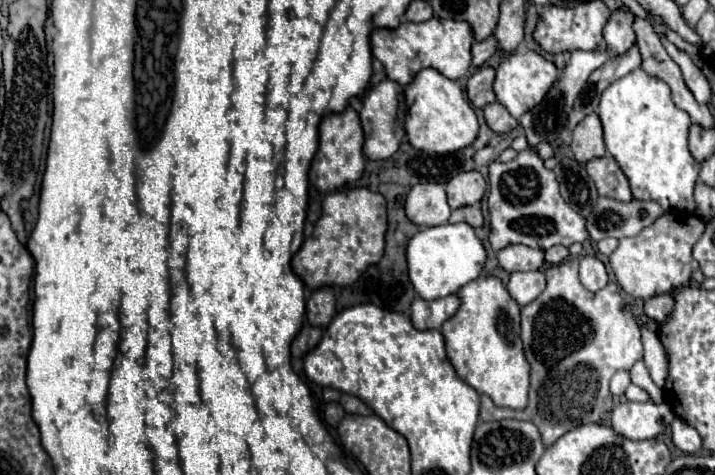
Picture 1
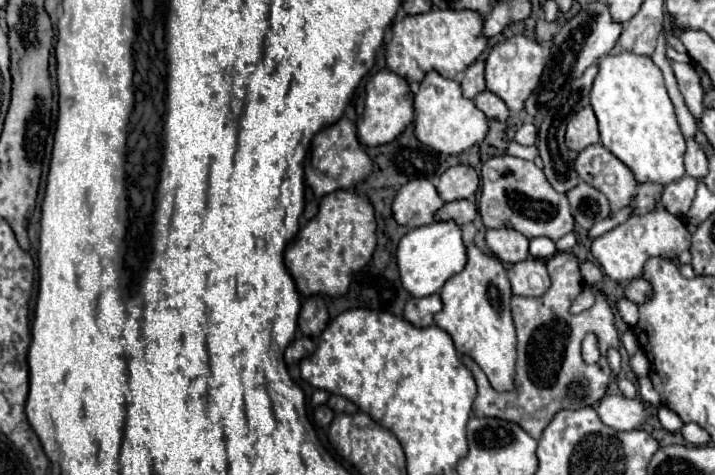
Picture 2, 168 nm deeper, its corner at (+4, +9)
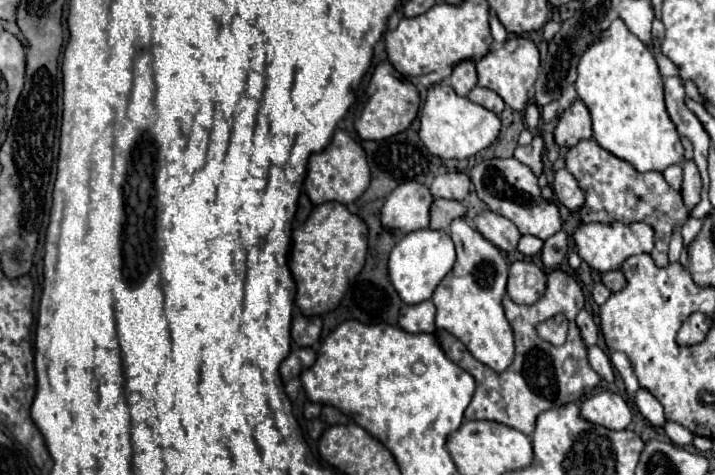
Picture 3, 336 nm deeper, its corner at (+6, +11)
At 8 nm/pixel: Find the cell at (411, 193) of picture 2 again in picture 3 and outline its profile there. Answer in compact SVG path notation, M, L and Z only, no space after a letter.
M417 182L399 184L381 208L381 224L385 230L409 234L429 226L429 208L433 196L427 186Z

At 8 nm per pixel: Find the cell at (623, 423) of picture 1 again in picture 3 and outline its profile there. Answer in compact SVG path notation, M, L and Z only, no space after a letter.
M597 392L579 404L581 418L609 430L625 430L631 422L631 410L627 402L615 392Z

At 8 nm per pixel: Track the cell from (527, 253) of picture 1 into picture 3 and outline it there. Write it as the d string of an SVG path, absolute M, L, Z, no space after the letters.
M485 210L485 212L477 214L473 222L475 222L475 228L497 248L501 248L505 252L517 250L517 242L521 238L521 234L519 234L517 226L511 220L507 220L505 216Z

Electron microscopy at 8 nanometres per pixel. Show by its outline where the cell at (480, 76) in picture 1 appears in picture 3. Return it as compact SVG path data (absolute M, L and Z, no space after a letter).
M471 60L467 62L461 62L453 68L453 74L451 74L451 88L459 94L459 96L467 96L471 88L475 88L477 84L477 70L475 70L475 64Z

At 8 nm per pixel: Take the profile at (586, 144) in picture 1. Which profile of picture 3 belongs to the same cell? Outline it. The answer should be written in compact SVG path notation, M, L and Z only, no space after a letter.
M575 100L569 108L559 114L559 122L553 136L559 148L571 148L579 140L587 140L593 136L591 114L581 100Z

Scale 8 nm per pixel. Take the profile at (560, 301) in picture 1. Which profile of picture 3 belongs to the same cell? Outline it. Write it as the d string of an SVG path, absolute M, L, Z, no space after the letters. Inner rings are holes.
M551 270L547 274L545 296L541 296L537 304L523 306L523 304L515 304L509 296L505 296L503 308L515 332L515 358L513 364L507 368L507 372L499 372L495 374L495 378L489 378L489 368L483 366L477 358L473 358L473 354L465 348L465 344L461 344L461 340L457 340L453 334L437 328L435 338L443 348L445 356L449 356L449 360L453 360L457 366L465 368L465 372L469 372L477 382L473 400L465 410L465 418L495 420L531 436L535 430L535 420L541 412L557 406L565 406L569 402L579 402L583 396L593 392L593 388L599 386L601 382L599 374L589 366L587 346L583 344L579 328L575 324L575 316L583 308L583 292L571 274L563 270ZM555 314L565 314L569 322L567 340L559 348L541 340L535 332L535 326L539 322L545 322Z

